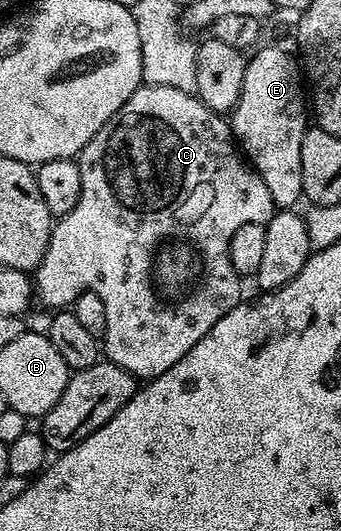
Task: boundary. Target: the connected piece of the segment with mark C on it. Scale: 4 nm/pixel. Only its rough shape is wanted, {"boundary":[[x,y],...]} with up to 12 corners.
{"boundary":[[141,85],[56,220],[39,299],[170,371],[275,214],[230,124]]}

